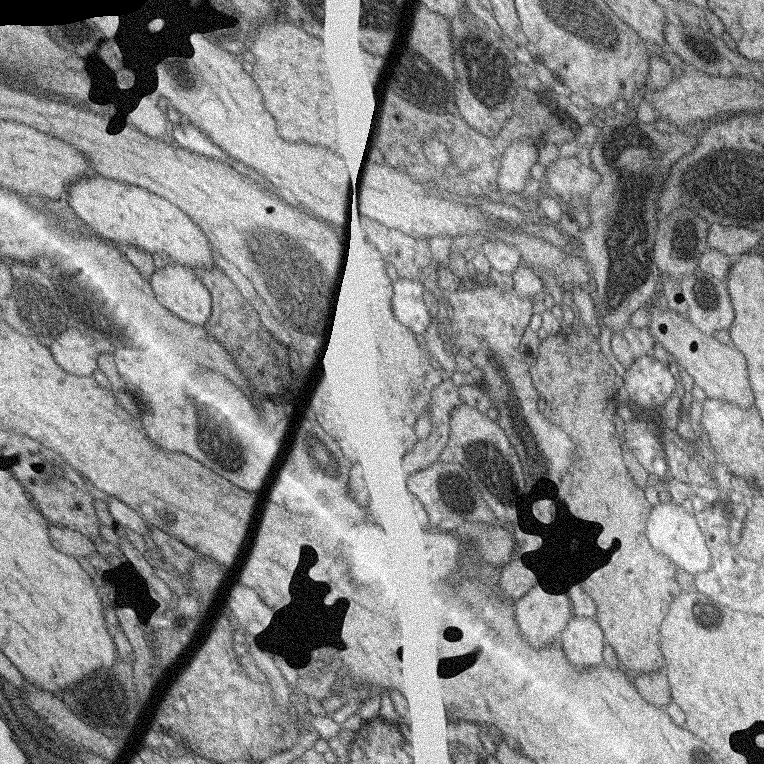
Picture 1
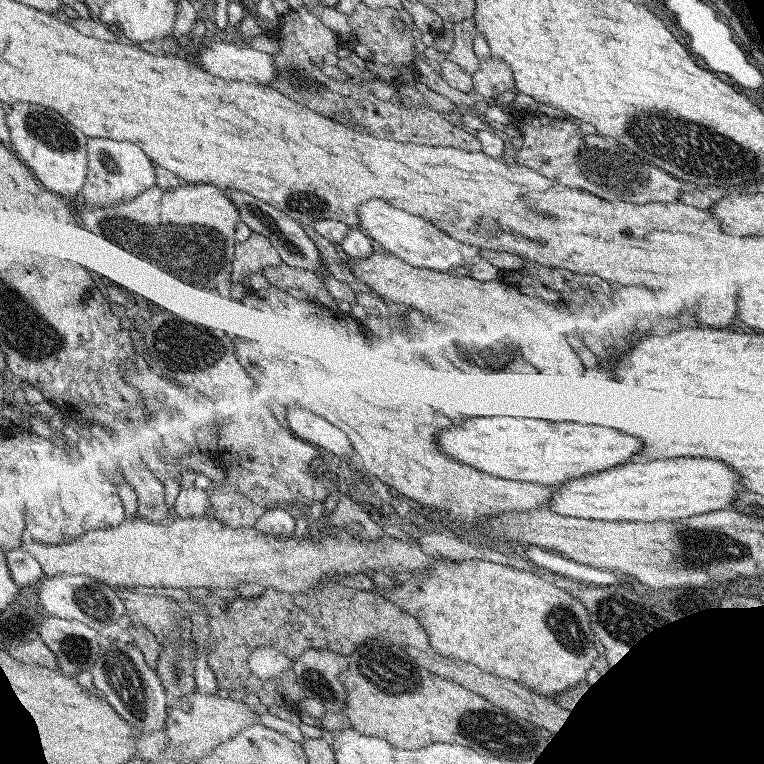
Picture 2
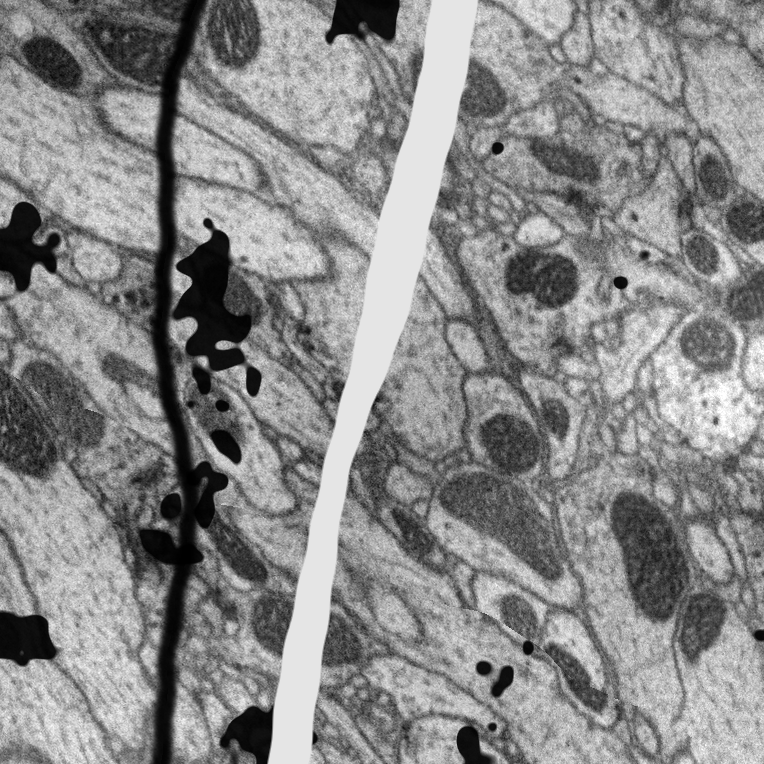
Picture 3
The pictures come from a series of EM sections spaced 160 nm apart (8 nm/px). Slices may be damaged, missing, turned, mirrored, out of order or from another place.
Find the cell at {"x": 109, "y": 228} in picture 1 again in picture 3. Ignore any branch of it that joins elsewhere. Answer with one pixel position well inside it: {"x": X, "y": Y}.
{"x": 266, "y": 240}

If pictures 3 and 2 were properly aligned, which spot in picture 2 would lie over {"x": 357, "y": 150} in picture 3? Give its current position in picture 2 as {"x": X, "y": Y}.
{"x": 422, "y": 561}

